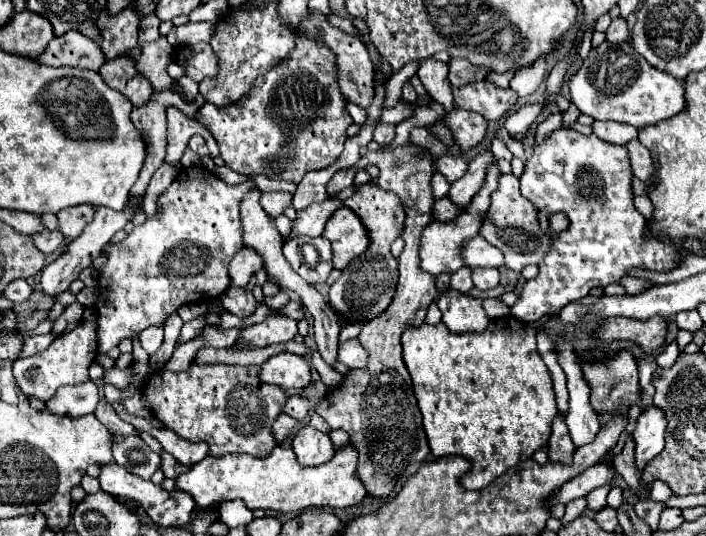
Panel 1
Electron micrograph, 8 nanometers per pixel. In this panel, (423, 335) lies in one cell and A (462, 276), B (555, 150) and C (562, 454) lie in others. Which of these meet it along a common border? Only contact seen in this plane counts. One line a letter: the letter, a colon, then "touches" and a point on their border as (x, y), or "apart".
A: apart
B: touches (518, 320)
C: touches (550, 428)

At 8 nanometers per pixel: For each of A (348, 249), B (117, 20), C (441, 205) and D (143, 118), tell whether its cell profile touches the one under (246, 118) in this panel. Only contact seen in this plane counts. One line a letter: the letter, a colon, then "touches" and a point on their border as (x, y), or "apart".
A: apart
B: apart
C: apart
D: touches (198, 108)

